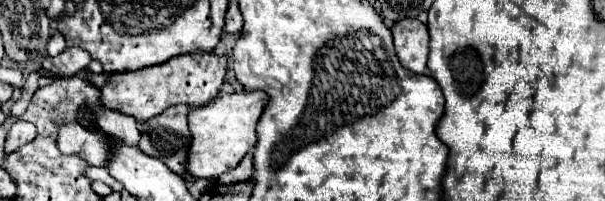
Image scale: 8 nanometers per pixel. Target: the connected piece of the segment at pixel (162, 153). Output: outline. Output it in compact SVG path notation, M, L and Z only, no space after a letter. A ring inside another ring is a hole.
M175 105L149 121L141 121L139 147L143 153L161 159L171 171L187 179L187 183L193 183L193 177L187 173L187 155L191 147L187 113L187 105Z

